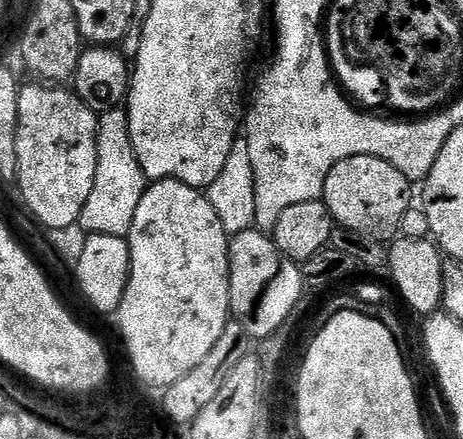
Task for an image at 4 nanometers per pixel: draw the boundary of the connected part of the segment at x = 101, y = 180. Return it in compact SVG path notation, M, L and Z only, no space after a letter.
M123 107L111 108L99 117L96 149L98 166L94 174L94 190L90 190L86 206L82 206L79 227L84 227L83 231L88 234L127 237L130 226L134 226L138 202L142 202L142 194L148 189L150 181L142 166L138 166L138 154L134 154L134 142L130 138L128 114Z

